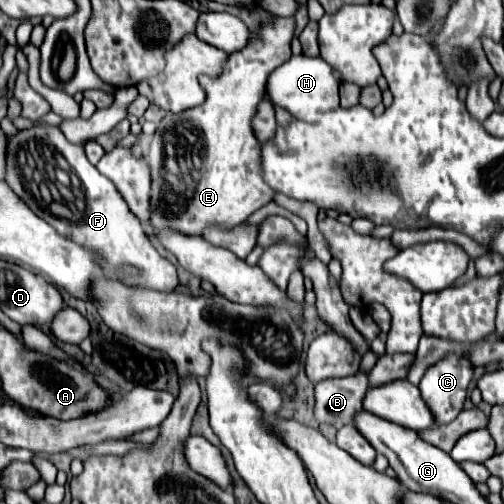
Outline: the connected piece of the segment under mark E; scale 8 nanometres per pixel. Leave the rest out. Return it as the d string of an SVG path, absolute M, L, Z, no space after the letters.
M274 18L270 24L264 24L258 32L258 36L252 34L250 42L246 48L242 48L240 52L234 52L230 54L228 62L226 62L226 72L222 72L218 78L208 78L208 76L200 76L200 84L204 86L206 90L206 102L198 108L190 108L190 110L184 110L180 114L166 114L164 120L158 124L158 130L156 134L152 136L152 144L150 144L150 150L148 150L148 166L150 166L150 174L152 174L152 214L150 214L150 224L156 228L156 230L164 230L164 228L172 228L172 230L178 230L186 236L202 236L206 228L210 226L216 226L216 228L222 228L222 230L228 230L228 228L234 228L242 222L246 222L246 218L256 212L258 208L262 208L264 204L268 204L274 196L274 190L270 190L264 182L262 182L262 176L260 176L260 142L254 138L254 132L252 132L252 126L250 126L250 120L252 116L256 114L256 106L258 102L262 100L262 94L264 94L264 88L266 88L266 80L270 76L270 72L274 68L278 68L280 64L284 64L288 58L292 56L291 41L292 34L294 34L294 18Z

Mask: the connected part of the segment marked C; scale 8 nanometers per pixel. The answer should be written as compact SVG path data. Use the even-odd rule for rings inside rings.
M446 354L446 358L426 370L418 388L428 408L434 412L436 424L448 424L462 412L472 376L472 362L468 356L458 354Z

